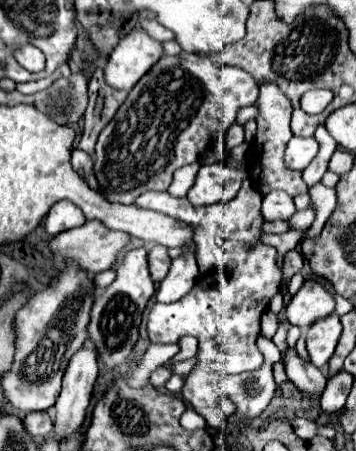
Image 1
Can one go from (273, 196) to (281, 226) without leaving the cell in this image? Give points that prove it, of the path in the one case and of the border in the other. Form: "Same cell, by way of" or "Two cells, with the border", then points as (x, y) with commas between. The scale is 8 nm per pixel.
Two cells, with the border (265, 220), (268, 222), (275, 222), (277, 220), (289, 220)

